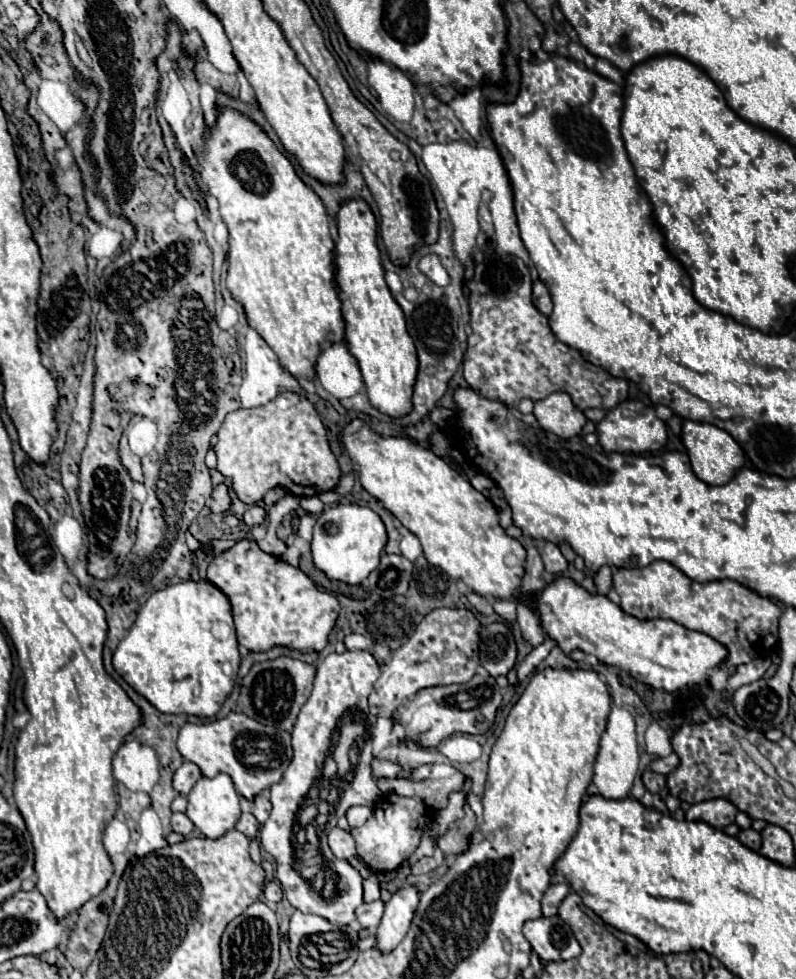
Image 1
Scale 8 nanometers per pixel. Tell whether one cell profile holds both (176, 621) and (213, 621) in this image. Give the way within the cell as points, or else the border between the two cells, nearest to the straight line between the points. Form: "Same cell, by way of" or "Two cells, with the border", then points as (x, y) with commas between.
Same cell, by way of (196, 616)

